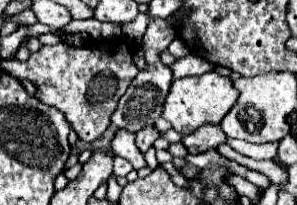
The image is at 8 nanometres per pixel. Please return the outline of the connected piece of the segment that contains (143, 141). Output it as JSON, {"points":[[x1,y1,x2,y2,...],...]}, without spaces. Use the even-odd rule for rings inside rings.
{"points":[[143,128,143,130,137,132,135,144,139,146,141,152,147,152,147,150,153,146,153,142,155,142,157,138,159,138,159,132,157,132,155,128]]}

